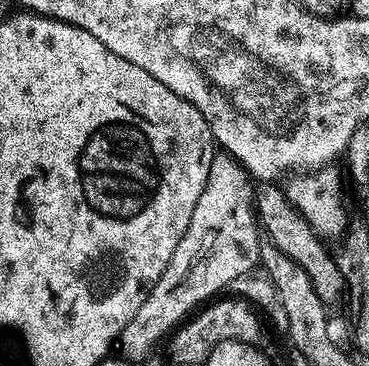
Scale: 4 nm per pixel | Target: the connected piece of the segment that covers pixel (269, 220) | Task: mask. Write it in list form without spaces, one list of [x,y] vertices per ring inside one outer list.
[[[258,182],[253,193],[253,201],[261,227],[266,234],[268,232],[269,241],[281,248],[282,252],[290,256],[296,263],[302,265],[306,274],[310,276],[311,284],[314,285],[318,298],[330,308],[338,305],[341,300],[343,302],[347,293],[347,286],[341,269],[336,264],[335,257],[330,256],[324,248],[325,243],[320,236],[315,234],[310,228],[309,222],[293,208],[287,191],[277,183]]]

